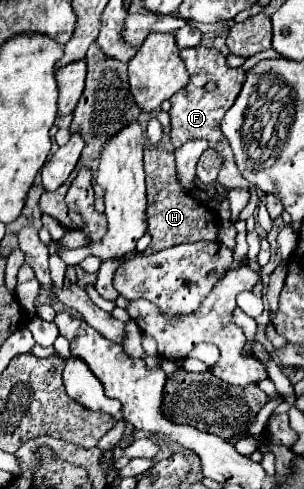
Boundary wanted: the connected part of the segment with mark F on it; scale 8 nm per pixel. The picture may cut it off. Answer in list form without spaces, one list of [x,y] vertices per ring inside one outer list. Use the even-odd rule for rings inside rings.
[[[198,45],[198,47],[190,47],[190,49],[182,49],[180,57],[186,63],[190,81],[184,89],[180,89],[178,93],[174,93],[174,97],[170,99],[172,109],[170,109],[170,117],[172,117],[172,131],[170,131],[170,141],[174,147],[182,147],[186,141],[192,139],[206,139],[210,143],[210,147],[214,151],[218,151],[224,159],[224,165],[220,169],[220,181],[222,187],[226,189],[248,189],[248,181],[244,181],[244,177],[240,175],[236,161],[234,161],[234,153],[226,141],[226,137],[220,131],[220,121],[224,119],[226,111],[232,107],[232,101],[236,99],[236,93],[240,93],[240,85],[244,83],[244,73],[242,69],[230,69],[226,65],[226,57],[222,59],[212,59],[210,57],[210,49]],[[208,81],[216,83],[214,91],[206,91],[204,85]]]

